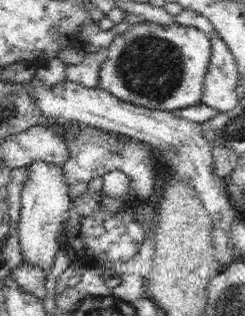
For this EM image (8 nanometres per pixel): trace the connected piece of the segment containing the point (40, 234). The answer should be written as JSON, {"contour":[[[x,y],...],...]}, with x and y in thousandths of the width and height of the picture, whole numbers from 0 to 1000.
{"contour":[[[196,506],[131,509],[106,541],[106,573],[90,579],[86,696],[78,703],[78,769],[98,829],[167,839],[196,867],[220,832],[220,807],[249,778],[229,766],[229,744],[253,737],[253,699],[269,693],[286,646],[286,579],[261,544],[261,522]]]}

